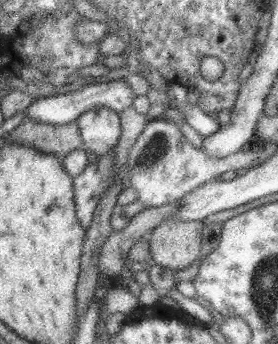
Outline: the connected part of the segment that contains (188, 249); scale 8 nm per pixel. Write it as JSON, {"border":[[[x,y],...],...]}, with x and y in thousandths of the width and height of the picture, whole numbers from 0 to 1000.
{"border":[[[583,642],[529,683],[554,765],[637,788],[680,776],[719,747],[730,666],[727,642]]]}

